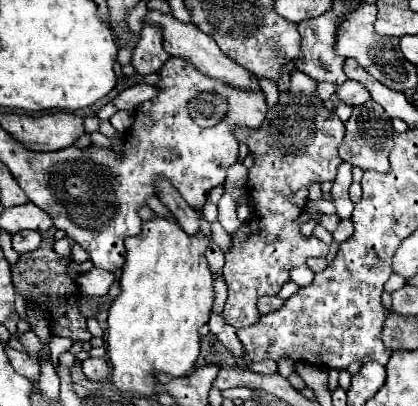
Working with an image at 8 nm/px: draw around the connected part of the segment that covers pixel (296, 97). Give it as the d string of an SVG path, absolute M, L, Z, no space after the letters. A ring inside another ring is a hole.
M294 71L290 75L288 91L280 93L276 107L268 109L264 127L234 129L238 143L248 145L248 151L254 157L246 185L252 217L232 233L232 249L226 253L224 263L228 297L222 315L226 323L236 329L250 327L260 319L256 307L258 299L264 295L278 295L282 285L290 279L292 267L304 265L310 257L328 255L328 245L320 239L292 231L298 209L308 201L310 185L334 181L336 169L342 163L338 147L344 139L344 123L314 95L316 87L318 83L312 77Z

